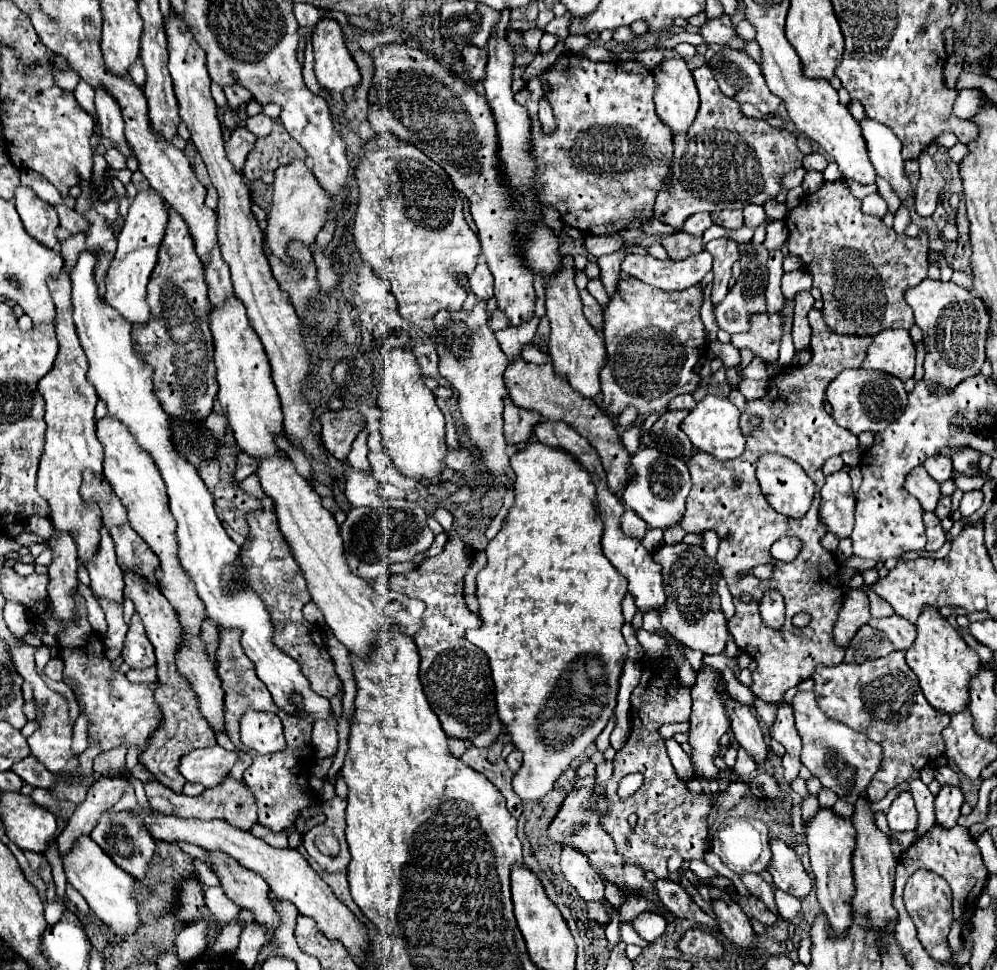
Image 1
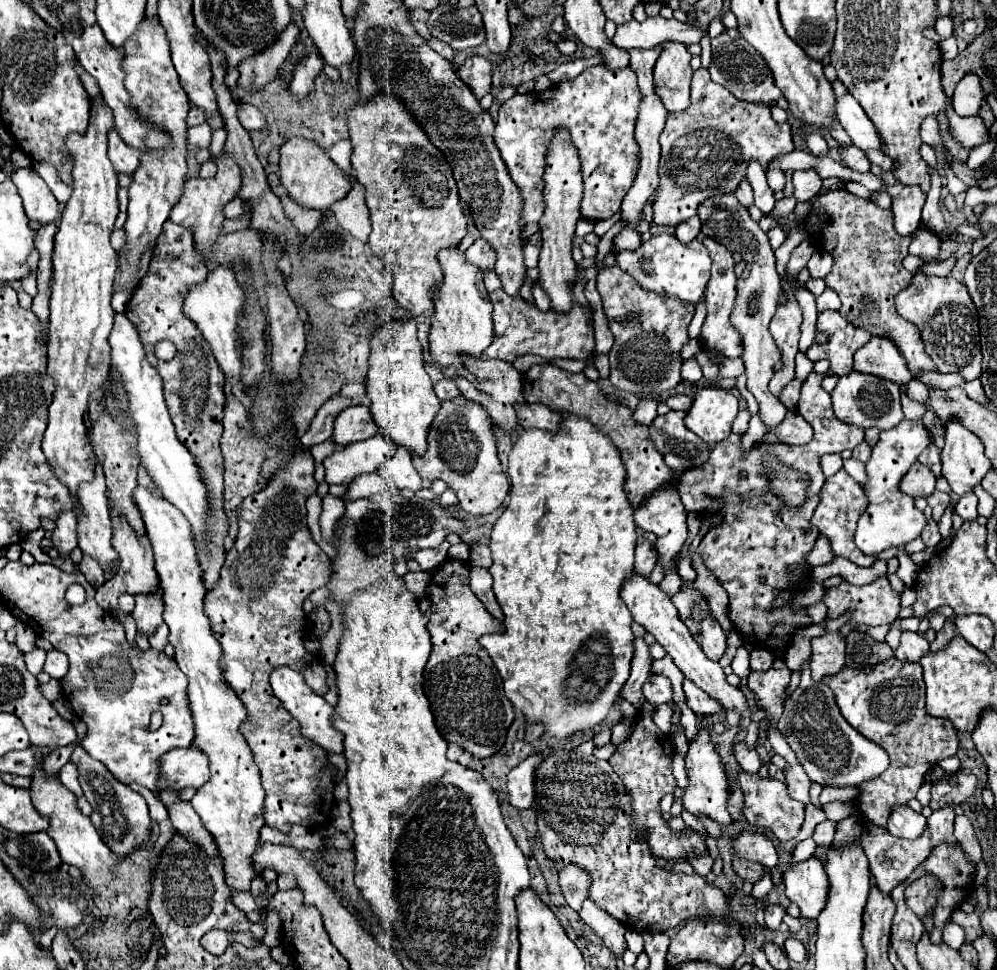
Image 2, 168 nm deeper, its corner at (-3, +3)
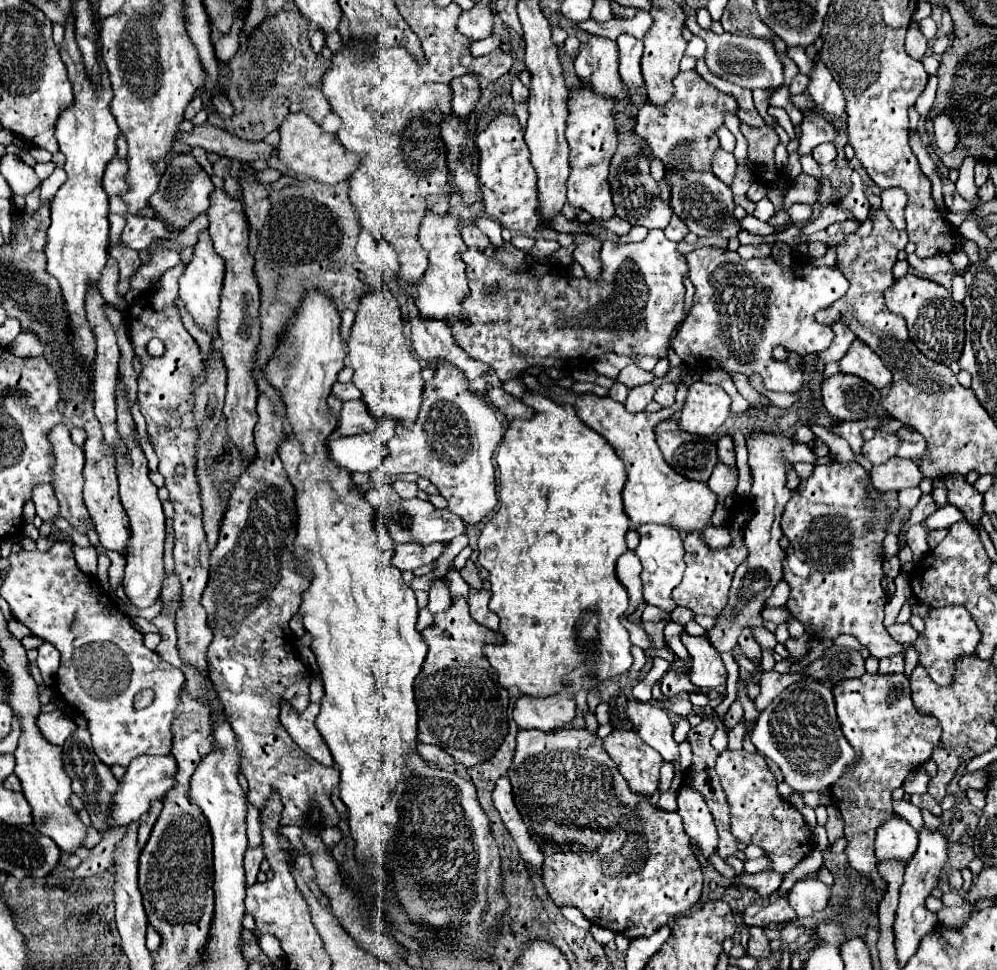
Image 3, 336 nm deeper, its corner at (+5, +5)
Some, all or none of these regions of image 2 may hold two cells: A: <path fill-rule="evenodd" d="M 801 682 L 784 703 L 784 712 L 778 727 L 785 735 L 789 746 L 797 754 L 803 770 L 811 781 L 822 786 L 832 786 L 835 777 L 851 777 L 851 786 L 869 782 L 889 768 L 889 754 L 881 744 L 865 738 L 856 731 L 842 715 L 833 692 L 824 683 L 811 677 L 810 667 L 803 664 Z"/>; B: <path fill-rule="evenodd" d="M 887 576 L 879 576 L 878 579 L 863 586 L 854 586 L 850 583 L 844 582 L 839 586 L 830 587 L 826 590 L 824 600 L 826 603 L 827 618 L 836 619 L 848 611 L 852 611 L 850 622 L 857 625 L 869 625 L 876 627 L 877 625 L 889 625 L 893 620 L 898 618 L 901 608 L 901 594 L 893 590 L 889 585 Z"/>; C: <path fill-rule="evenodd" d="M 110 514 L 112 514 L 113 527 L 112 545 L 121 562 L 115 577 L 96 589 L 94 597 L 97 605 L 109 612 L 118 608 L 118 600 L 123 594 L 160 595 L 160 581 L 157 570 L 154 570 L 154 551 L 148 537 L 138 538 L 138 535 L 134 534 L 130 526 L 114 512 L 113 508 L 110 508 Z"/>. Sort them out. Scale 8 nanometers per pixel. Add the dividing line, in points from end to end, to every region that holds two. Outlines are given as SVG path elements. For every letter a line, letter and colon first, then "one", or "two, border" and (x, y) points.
A: one
B: one
C: one

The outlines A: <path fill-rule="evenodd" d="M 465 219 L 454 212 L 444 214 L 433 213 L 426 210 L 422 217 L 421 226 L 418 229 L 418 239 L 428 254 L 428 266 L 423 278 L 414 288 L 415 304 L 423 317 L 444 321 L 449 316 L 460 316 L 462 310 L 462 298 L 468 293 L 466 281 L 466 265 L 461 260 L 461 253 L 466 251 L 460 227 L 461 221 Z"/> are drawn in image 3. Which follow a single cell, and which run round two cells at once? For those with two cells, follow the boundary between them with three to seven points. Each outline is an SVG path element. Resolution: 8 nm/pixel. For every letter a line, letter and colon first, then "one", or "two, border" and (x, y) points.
A: one

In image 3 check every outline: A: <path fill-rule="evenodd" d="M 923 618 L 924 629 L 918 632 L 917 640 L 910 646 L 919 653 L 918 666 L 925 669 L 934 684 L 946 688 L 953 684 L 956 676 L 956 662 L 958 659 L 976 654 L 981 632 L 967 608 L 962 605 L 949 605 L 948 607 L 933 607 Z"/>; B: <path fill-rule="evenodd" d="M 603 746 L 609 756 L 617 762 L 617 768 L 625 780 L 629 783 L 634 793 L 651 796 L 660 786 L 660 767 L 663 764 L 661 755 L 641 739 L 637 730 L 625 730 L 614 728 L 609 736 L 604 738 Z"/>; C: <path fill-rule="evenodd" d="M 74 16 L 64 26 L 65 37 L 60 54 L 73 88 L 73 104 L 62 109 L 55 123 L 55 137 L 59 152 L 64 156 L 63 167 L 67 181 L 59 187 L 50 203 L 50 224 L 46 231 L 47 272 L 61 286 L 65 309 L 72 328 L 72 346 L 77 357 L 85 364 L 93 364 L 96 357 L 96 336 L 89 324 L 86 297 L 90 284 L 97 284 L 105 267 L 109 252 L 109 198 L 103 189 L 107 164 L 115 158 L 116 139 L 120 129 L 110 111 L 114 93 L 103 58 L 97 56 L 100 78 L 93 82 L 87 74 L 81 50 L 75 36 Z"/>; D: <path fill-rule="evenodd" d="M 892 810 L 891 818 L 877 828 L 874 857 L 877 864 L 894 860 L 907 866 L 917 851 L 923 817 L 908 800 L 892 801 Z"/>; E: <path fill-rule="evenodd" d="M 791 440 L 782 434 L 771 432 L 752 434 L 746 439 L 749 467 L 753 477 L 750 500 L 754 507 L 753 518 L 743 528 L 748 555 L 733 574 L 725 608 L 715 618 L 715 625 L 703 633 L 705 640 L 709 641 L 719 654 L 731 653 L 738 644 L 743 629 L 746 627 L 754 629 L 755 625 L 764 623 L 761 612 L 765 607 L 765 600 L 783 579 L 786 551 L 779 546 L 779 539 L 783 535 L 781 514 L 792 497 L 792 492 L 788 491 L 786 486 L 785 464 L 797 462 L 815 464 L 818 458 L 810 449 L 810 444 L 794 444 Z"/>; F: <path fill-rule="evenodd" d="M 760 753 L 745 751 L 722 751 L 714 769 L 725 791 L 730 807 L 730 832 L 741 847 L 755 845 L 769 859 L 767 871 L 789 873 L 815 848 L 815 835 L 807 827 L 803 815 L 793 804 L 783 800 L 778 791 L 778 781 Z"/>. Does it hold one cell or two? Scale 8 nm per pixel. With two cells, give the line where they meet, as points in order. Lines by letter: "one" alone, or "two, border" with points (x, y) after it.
A: one
B: one
C: one
D: two, border (893, 814), (900, 816), (917, 834)
E: one
F: one

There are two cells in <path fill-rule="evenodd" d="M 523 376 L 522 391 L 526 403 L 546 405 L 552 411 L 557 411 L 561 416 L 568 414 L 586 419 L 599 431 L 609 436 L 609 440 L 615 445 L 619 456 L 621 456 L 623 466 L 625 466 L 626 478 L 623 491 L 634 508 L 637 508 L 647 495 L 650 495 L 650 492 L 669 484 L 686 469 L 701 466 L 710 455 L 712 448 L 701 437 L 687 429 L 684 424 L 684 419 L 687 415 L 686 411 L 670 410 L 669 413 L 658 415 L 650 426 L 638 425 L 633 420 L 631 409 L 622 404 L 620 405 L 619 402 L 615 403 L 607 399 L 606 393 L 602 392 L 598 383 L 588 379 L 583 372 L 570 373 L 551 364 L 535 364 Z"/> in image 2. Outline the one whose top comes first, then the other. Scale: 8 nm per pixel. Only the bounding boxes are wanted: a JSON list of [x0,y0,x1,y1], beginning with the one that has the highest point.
[[522,364,676,508],[648,410,712,476]]

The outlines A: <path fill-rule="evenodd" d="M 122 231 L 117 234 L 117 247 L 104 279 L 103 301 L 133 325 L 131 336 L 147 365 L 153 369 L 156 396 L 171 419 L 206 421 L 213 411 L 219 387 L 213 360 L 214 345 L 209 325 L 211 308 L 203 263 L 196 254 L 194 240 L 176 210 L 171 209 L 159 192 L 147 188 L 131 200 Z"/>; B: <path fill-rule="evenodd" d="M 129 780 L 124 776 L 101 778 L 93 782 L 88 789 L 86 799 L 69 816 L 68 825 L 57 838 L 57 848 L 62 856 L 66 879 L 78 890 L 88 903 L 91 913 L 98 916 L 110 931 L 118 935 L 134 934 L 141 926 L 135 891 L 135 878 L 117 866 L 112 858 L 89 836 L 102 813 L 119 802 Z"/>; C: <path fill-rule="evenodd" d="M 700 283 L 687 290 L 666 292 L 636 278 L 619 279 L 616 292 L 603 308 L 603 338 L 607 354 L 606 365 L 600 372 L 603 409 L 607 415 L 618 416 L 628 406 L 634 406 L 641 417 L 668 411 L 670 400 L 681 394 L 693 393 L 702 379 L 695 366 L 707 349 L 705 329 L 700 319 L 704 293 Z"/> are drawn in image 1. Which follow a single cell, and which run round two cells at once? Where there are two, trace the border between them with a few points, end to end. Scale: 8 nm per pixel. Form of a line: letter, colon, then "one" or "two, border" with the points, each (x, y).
A: two, border (169, 207), (157, 260), (146, 285), (149, 317), (147, 321), (133, 325)
B: two, border (88, 835), (81, 835), (62, 856)
C: one

